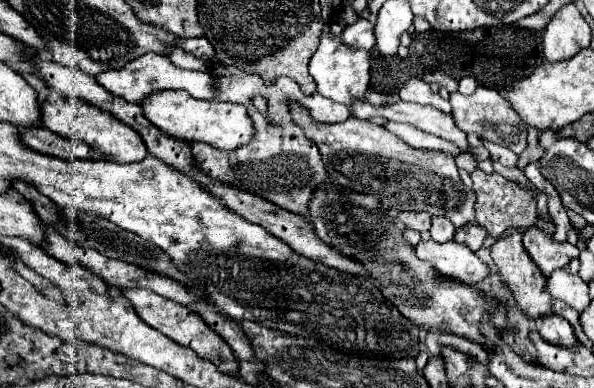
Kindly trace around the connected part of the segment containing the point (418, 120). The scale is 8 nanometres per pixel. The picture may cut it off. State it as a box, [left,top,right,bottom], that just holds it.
[354,100,470,150]

